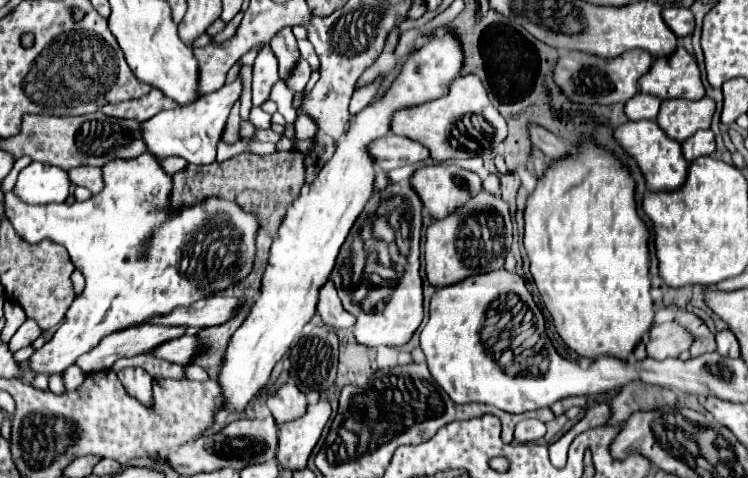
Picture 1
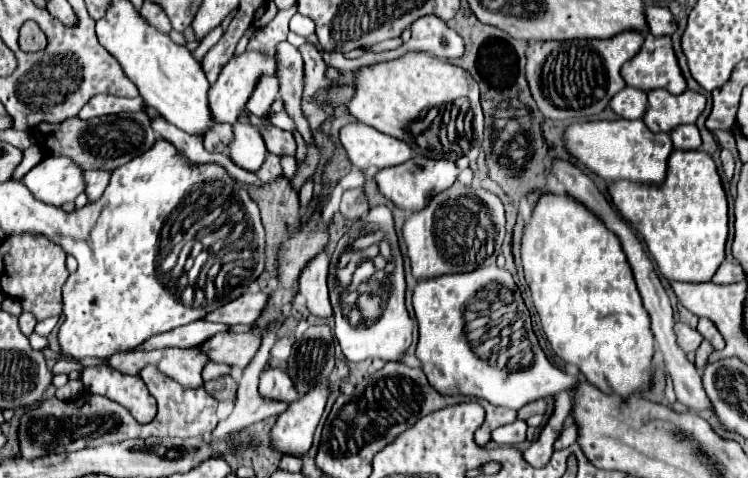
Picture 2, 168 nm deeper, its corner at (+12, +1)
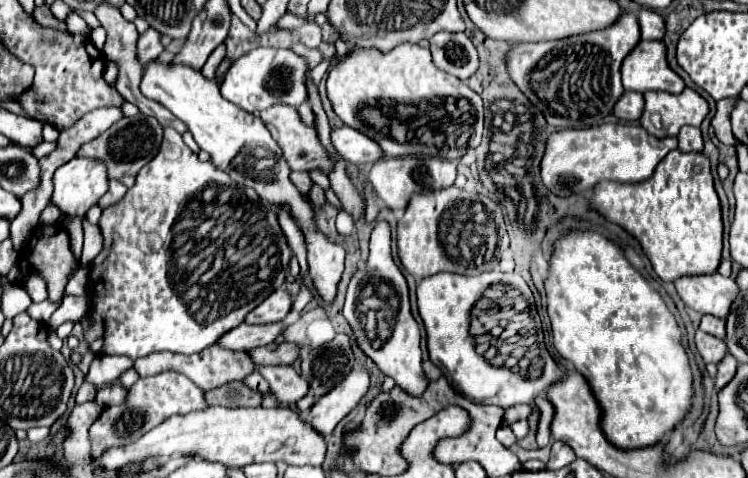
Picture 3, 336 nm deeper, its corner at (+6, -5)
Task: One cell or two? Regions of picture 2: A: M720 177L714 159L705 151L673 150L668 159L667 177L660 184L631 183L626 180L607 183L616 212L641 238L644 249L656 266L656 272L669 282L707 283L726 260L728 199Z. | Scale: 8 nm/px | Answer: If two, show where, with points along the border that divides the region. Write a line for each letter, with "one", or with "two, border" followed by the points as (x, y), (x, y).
A: one

